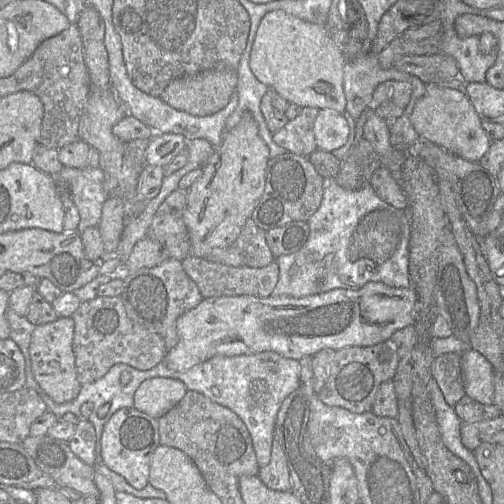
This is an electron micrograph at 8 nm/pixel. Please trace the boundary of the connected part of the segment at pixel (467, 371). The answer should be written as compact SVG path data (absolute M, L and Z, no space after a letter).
M473 348L461 354L465 394L484 405L494 404L494 368Z

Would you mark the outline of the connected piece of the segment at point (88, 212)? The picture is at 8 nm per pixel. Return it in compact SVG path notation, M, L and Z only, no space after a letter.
M63 166L58 173L58 185L64 183L77 207L80 221L77 231L81 234L88 227L98 227L103 204L108 198L104 191L104 173L100 167L83 169Z

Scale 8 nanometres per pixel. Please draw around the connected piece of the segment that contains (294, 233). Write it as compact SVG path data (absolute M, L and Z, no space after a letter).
M293 221L266 232L266 242L274 259L297 252L306 243L309 226L303 221Z

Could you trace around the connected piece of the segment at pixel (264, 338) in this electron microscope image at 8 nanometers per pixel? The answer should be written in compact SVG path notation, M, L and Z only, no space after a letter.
M373 281L358 290L337 288L302 298L206 298L177 320L179 341L167 351L163 363L169 370L184 372L215 356L271 351L300 360L322 349L374 346L391 339L397 330L414 325L417 303L418 295L413 287L395 288Z

